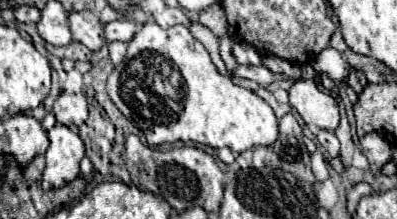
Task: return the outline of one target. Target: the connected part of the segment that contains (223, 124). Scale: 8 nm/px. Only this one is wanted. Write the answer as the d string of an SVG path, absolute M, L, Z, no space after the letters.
M143 25L129 41L125 59L109 75L107 91L117 109L145 133L149 145L193 141L243 153L257 145L271 145L279 135L273 109L253 91L223 77L207 49L183 25L171 29Z

